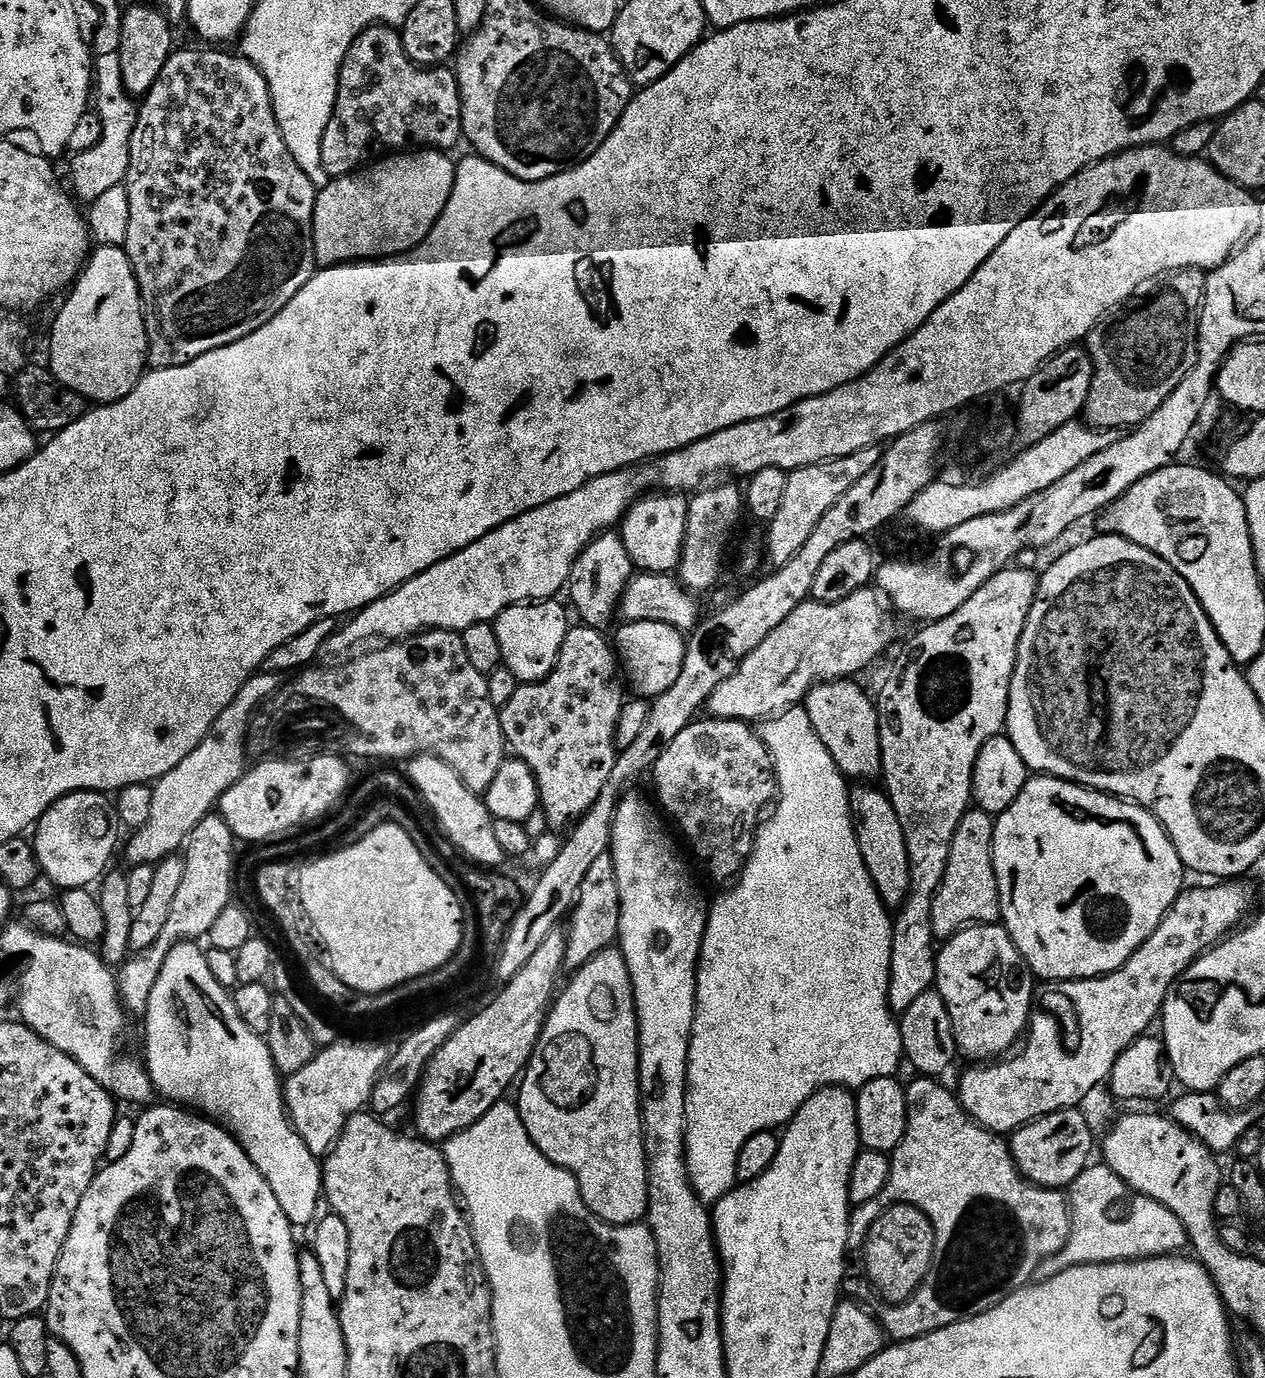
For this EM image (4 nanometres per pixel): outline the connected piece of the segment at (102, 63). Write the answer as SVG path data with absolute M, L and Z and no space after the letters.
M119 53L106 54L95 59L93 69L94 112L100 115L100 141L93 148L80 152L72 160L70 171L76 176L70 185L80 193L80 200L91 202L106 190L123 185L128 178L130 166L130 142L136 125L137 101L124 89Z

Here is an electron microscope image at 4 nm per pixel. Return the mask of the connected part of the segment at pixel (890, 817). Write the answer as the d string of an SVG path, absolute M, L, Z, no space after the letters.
M860 782L848 793L848 804L852 807L852 825L858 838L858 846L862 850L862 862L866 862L866 870L878 890L884 905L890 910L898 910L902 902L906 902L910 890L910 858L906 854L906 834L902 830L902 822L898 822L898 814L894 814L894 806L890 802L887 791L883 787L869 786Z

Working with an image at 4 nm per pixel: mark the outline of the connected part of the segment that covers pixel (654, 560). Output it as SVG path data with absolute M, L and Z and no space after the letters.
M649 494L637 500L622 521L624 545L633 565L640 572L675 573L680 567L687 521L688 500L683 495Z

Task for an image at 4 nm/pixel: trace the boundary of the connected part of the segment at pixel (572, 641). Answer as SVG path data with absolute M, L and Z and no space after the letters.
M569 627L556 669L536 684L521 684L514 698L510 698L510 702L499 709L504 743L515 759L530 766L540 795L539 811L542 816L544 812L548 819L547 827L552 830L567 829L586 815L594 802L598 802L598 794L602 794L602 786L606 786L610 770L614 770L616 765L618 714L622 714L622 706L626 702L626 684L622 679L621 664L609 637L607 640L604 637L607 635L601 629L579 627Z

